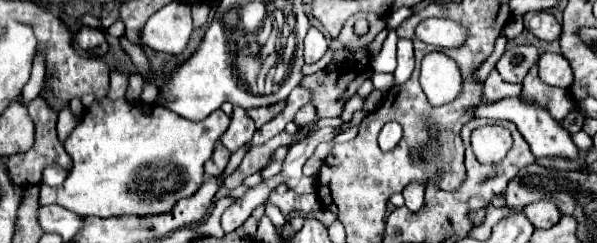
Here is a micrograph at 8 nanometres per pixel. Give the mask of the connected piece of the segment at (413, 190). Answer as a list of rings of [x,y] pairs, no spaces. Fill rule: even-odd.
[[[408,184],[406,188],[404,188],[404,192],[402,192],[402,196],[404,196],[404,206],[408,208],[408,210],[418,210],[420,206],[422,206],[422,202],[424,202],[424,190],[422,190],[422,186],[420,184]]]

